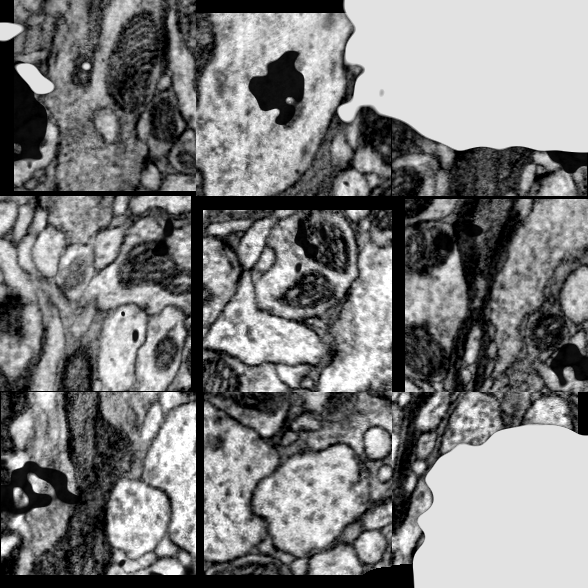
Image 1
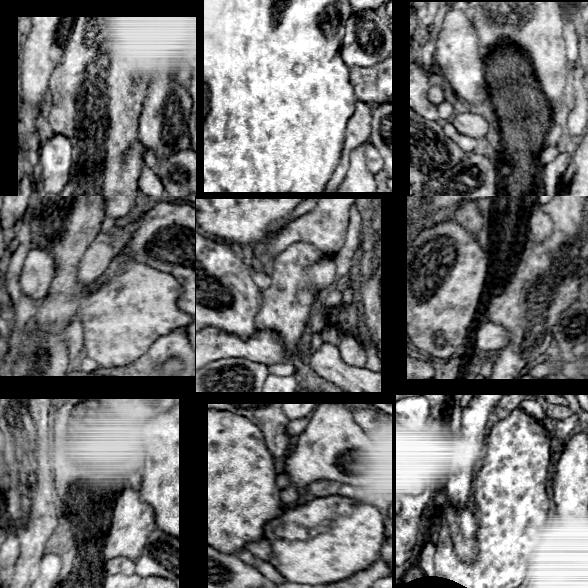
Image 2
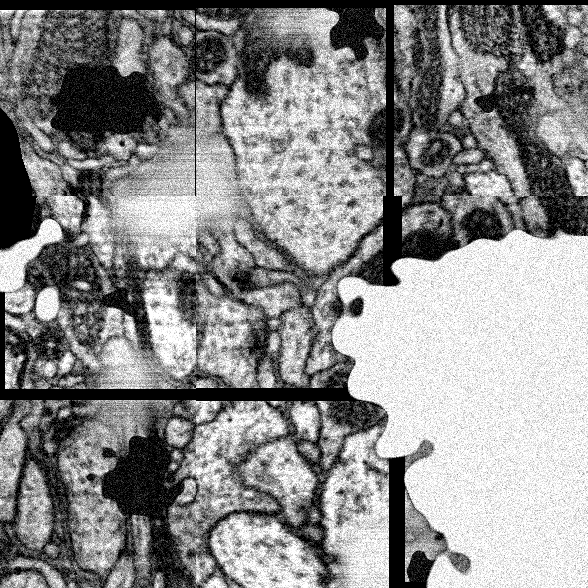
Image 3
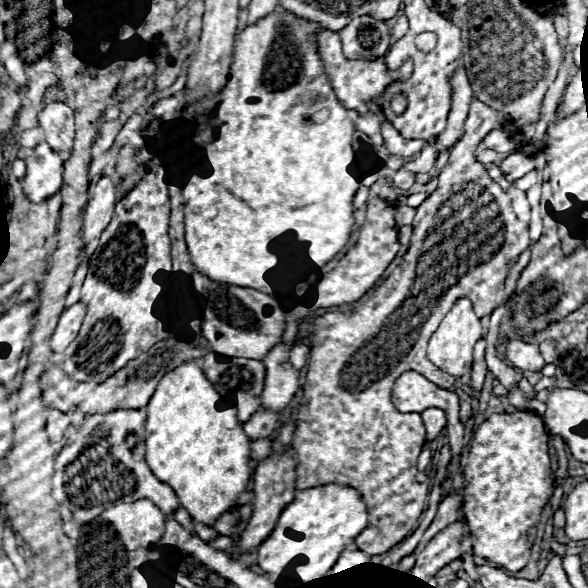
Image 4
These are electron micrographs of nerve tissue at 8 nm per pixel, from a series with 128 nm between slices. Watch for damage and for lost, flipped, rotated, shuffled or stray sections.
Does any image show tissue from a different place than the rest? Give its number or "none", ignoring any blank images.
none

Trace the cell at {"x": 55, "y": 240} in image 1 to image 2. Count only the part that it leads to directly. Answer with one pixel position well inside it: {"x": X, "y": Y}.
{"x": 35, "y": 279}

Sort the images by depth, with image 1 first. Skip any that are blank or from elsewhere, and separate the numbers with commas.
1, 2, 3, 4

